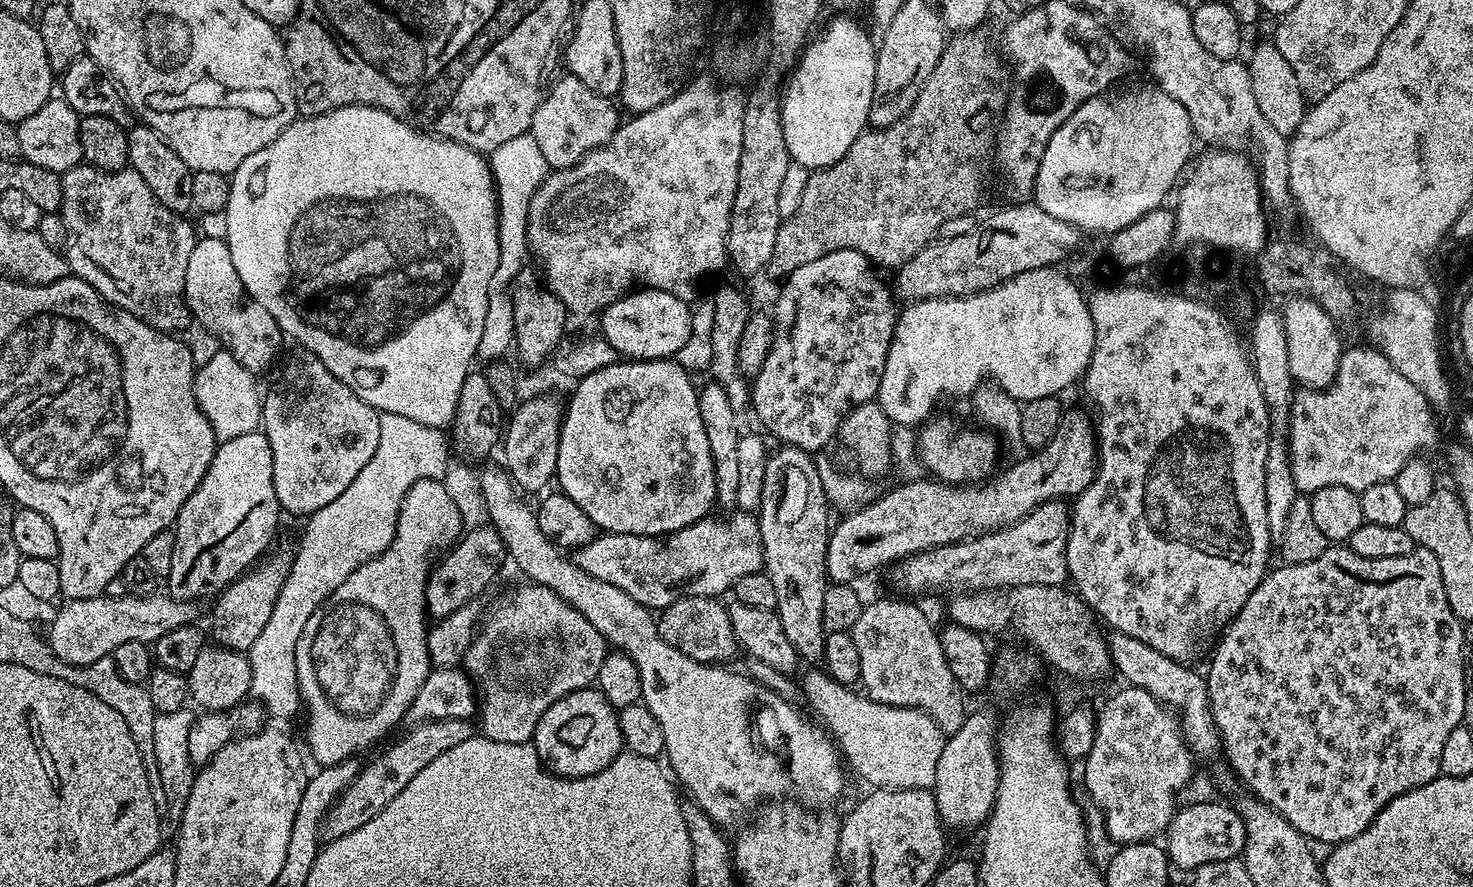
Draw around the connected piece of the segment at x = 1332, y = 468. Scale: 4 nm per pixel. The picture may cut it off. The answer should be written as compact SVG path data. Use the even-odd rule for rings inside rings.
M1345 347L1341 351L1336 377L1327 388L1301 387L1292 393L1286 447L1297 493L1311 494L1322 486L1346 486L1362 493L1378 482L1395 481L1402 468L1421 455L1420 448L1428 448L1436 440L1434 409L1418 386L1410 378L1402 378L1379 348L1367 347Z

